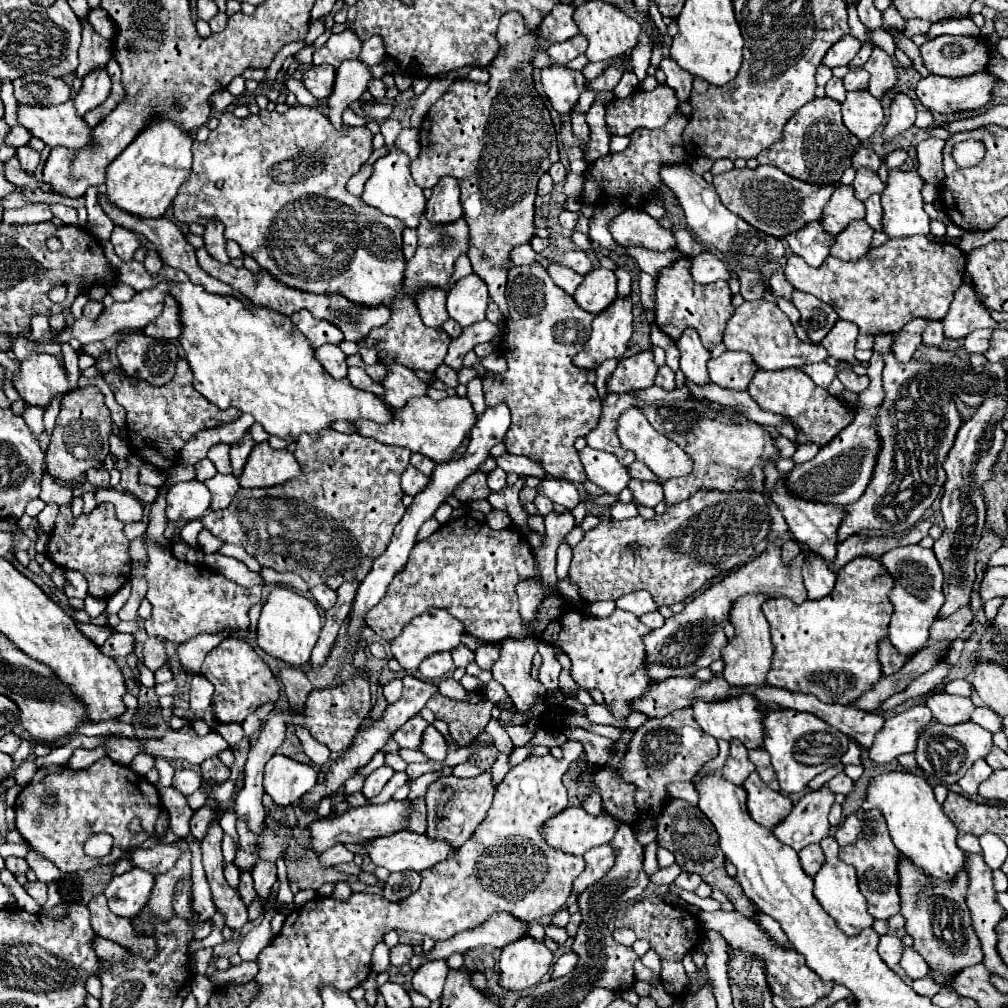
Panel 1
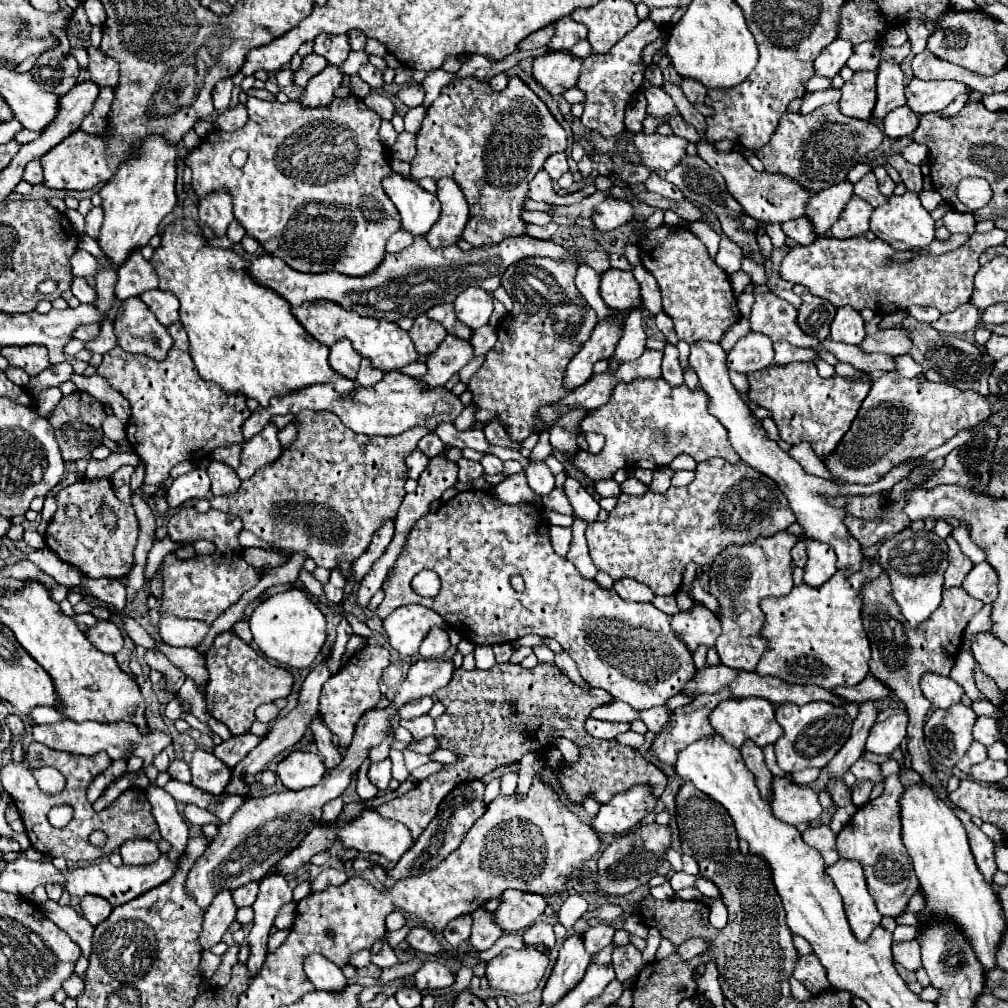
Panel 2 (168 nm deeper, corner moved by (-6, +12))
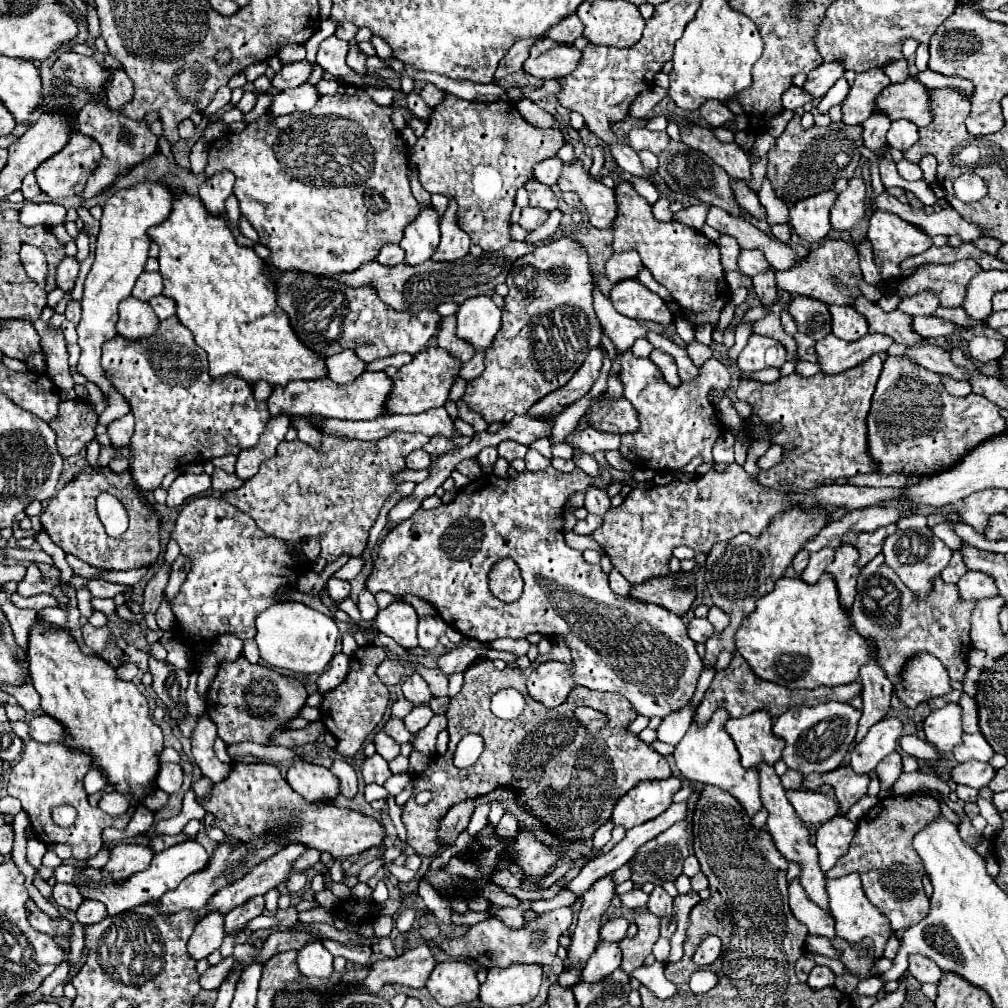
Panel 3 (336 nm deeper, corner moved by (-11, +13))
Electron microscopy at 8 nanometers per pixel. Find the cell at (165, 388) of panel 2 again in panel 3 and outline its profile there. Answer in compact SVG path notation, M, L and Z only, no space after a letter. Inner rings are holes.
M167 318L159 324L155 336L141 340L127 340L123 336L115 336L103 344L103 370L115 382L117 390L129 400L131 412L135 416L135 432L131 436L131 460L129 470L141 490L155 490L161 486L161 480L167 472L181 468L181 464L191 460L193 456L201 460L211 460L215 456L239 454L245 448L251 448L261 432L265 430L267 420L271 418L267 410L267 402L257 402L253 396L253 388L243 382L243 378L211 378L207 366L207 354L193 340L193 334L179 324L179 320Z

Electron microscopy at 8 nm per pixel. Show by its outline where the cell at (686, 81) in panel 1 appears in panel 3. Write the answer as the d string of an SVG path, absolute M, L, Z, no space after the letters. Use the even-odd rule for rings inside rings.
M707 100L701 108L699 108L701 116L705 118L705 122L713 128L723 128L727 122L733 122L735 116L729 112L729 108L725 104L721 104L719 100Z

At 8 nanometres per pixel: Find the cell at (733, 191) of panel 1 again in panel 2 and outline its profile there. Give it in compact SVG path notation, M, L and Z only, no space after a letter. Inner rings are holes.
M698 143L698 155L724 177L730 195L738 203L742 203L742 209L750 217L768 225L768 223L786 223L786 221L806 215L806 203L812 197L812 193L806 191L806 187L788 179L788 175L778 175L778 173L770 173L770 171L756 171L746 161L746 157L742 153L736 153L736 151L722 153L712 143Z

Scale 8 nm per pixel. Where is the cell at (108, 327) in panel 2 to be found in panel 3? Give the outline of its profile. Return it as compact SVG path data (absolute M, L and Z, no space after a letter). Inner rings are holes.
M141 182L133 188L119 190L107 200L103 208L95 260L85 280L85 292L81 300L83 316L77 326L77 332L79 332L77 344L81 346L77 372L85 376L89 382L93 382L95 386L99 386L99 390L107 400L107 408L99 414L99 424L111 424L113 420L123 418L131 410L127 398L119 394L115 384L107 378L105 370L101 370L101 346L103 342L117 336L117 330L115 330L117 306L123 298L131 296L135 280L145 268L147 252L151 244L147 236L147 228L161 224L169 212L171 212L171 192L161 182Z

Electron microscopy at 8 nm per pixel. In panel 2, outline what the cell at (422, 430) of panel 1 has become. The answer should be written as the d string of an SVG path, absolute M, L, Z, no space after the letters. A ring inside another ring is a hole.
M390 371L382 377L382 381L374 387L358 387L356 395L338 395L332 385L310 385L302 391L294 391L286 395L284 399L272 399L268 407L258 407L242 425L244 441L248 441L252 435L260 433L274 415L286 415L286 413L300 413L302 409L312 411L332 411L342 419L346 427L350 427L354 433L366 433L366 435L400 435L412 427L426 427L428 431L436 431L442 423L454 423L454 419L462 413L464 405L458 395L448 391L446 387L436 387L430 391L430 387L422 387L422 381L408 377L400 371Z

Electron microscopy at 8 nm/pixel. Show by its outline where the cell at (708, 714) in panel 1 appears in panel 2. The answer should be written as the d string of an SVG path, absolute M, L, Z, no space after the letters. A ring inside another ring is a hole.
M762 697L730 699L724 703L718 703L718 707L714 707L714 711L708 715L708 719L710 719L714 733L722 735L722 739L726 739L726 743L730 743L736 749L746 739L752 739L758 747L764 747L764 745L776 743L776 739L782 735L782 727L774 719L774 703L770 703L768 699L762 699Z

